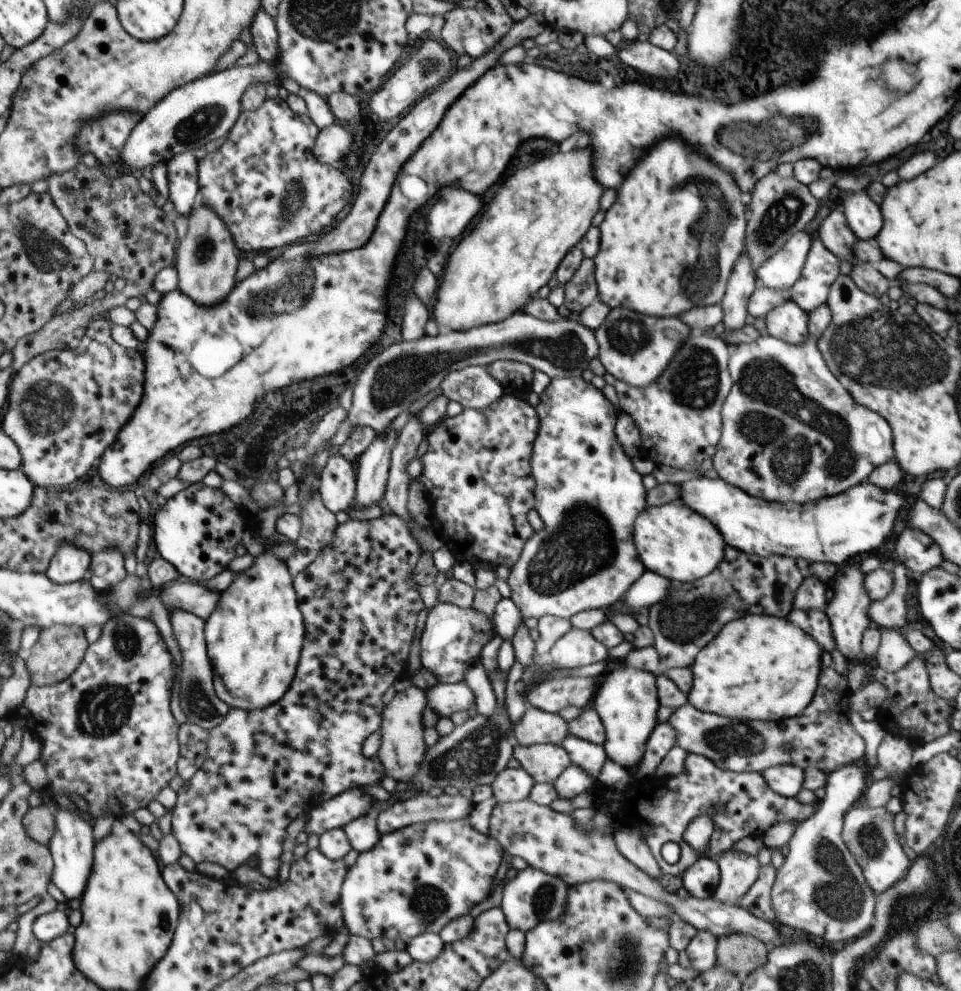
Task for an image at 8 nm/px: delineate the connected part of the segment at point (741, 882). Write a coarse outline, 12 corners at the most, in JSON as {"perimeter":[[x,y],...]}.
{"perimeter":[[730,849],[712,898],[740,906],[760,874],[757,856]]}

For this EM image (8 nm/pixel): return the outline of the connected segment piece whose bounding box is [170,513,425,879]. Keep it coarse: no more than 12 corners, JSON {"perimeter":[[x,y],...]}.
{"perimeter":[[349,519],[293,578],[288,692],[231,707],[170,820],[197,866],[256,860],[380,784],[420,546]]}

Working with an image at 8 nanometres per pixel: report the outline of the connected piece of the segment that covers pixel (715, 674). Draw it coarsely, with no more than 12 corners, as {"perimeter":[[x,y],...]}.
{"perimeter":[[787,618],[725,624],[688,703],[741,721],[798,716],[823,651]]}

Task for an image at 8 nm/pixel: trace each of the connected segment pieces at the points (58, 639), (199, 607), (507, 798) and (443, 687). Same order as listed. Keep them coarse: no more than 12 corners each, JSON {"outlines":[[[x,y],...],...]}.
{"outlines":[[[80,626],[42,629],[25,661],[31,684],[70,678],[86,658]],[[188,582],[150,591],[168,610],[185,610],[204,620],[222,592]],[[506,767],[492,782],[498,803],[528,799],[535,780]],[[464,681],[438,683],[426,706],[438,716],[467,712],[476,698]]]}

